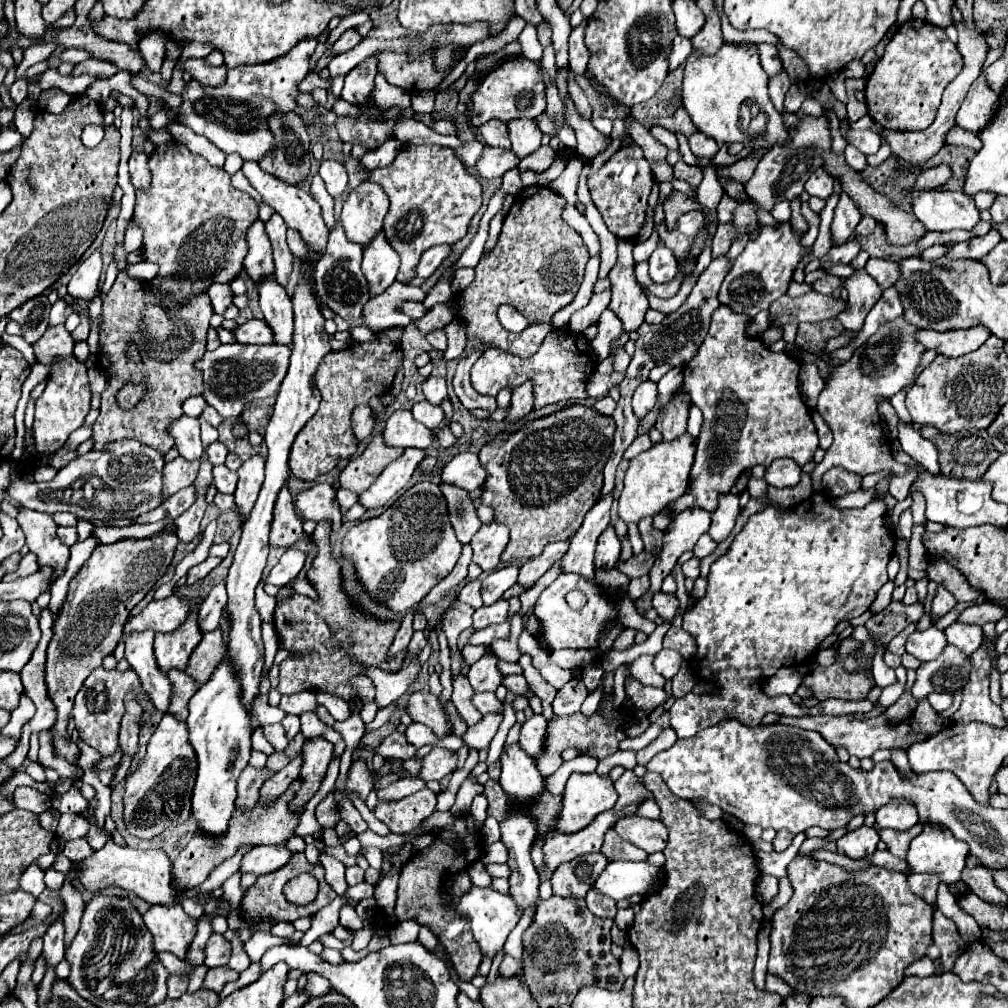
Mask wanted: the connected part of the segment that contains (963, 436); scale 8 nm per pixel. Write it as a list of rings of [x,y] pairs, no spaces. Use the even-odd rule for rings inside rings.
[[[923,426],[921,436],[931,440],[935,448],[939,448],[939,468],[943,468],[945,476],[957,480],[979,480],[987,468],[999,458],[999,452],[993,448],[987,430],[963,430],[959,434],[941,434],[933,426]]]

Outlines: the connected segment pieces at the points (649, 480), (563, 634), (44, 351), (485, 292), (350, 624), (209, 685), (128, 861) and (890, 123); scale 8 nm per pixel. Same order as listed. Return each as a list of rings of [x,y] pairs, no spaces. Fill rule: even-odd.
[[[689,434],[681,436],[675,442],[659,442],[651,450],[635,456],[625,474],[625,488],[619,496],[617,516],[625,524],[639,524],[641,518],[659,514],[663,508],[667,508],[669,502],[675,502],[679,496],[683,496],[683,492],[687,492],[693,456],[695,440]]]
[[[561,574],[553,584],[549,584],[541,596],[535,602],[533,614],[541,622],[541,640],[545,640],[553,650],[559,648],[597,648],[597,638],[601,628],[617,618],[619,610],[619,596],[615,594],[605,594],[595,588],[589,580],[575,576],[575,574]],[[571,590],[581,590],[587,596],[587,604],[581,610],[571,610],[565,602],[565,594]]]
[[[63,324],[55,328],[47,328],[47,332],[33,344],[37,362],[49,364],[51,372],[47,378],[47,388],[41,398],[35,402],[35,422],[33,422],[33,436],[35,448],[39,454],[55,454],[69,434],[83,426],[87,412],[91,410],[91,392],[87,382],[87,368],[73,356],[73,338],[65,330]]]
[[[529,186],[515,196],[497,244],[481,256],[475,268],[475,280],[453,300],[467,338],[519,358],[529,358],[537,352],[541,340],[553,330],[553,316],[573,302],[589,258],[581,234],[561,216],[565,204],[567,200],[547,186]],[[501,304],[513,304],[527,318],[529,326],[519,334],[505,330],[497,320],[497,308]]]
[[[321,520],[311,538],[319,546],[319,552],[307,572],[307,580],[315,586],[319,600],[311,600],[301,594],[293,594],[289,602],[277,604],[275,610],[275,628],[279,634],[279,646],[291,652],[301,652],[303,658],[287,658],[279,664],[279,684],[277,690],[281,694],[295,694],[307,690],[309,686],[337,694],[345,700],[355,700],[357,694],[349,686],[349,678],[361,674],[361,664],[379,666],[389,672],[397,672],[405,652],[385,662],[385,654],[393,642],[393,636],[399,628],[399,622],[379,622],[371,616],[365,616],[351,608],[347,596],[341,592],[341,574],[339,574],[339,560],[333,558],[329,548],[329,532],[331,520]],[[345,652],[349,654],[345,658]]]
[[[225,610],[219,624],[223,644],[225,644],[223,662],[217,664],[211,678],[193,694],[193,698],[189,700],[189,716],[187,716],[189,742],[197,754],[197,780],[195,780],[191,804],[193,804],[195,818],[199,820],[199,830],[211,836],[221,836],[227,830],[231,812],[235,810],[235,798],[237,798],[235,782],[241,770],[249,762],[251,732],[253,732],[251,716],[243,704],[239,676],[229,658],[229,632],[231,632],[229,622],[231,620]]]
[[[109,836],[101,850],[97,850],[93,856],[77,862],[77,866],[79,866],[81,884],[91,892],[97,892],[107,886],[119,886],[127,892],[137,894],[139,898],[143,898],[149,904],[163,904],[163,906],[181,904],[185,898],[185,890],[179,890],[173,884],[171,860],[167,858],[165,852],[161,852],[161,848],[155,848],[155,850],[121,848],[113,842],[113,836]]]
[[[925,23],[918,29],[899,28],[867,80],[865,96],[869,116],[889,130],[927,128],[935,120],[945,86],[961,72],[961,68],[963,58],[957,46],[947,38],[947,34],[941,34],[937,26]]]

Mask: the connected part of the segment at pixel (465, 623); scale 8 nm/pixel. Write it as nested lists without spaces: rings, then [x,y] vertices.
[[[455,602],[447,614],[445,614],[445,620],[443,620],[443,632],[449,640],[449,648],[459,656],[459,664],[461,664],[461,674],[467,676],[469,672],[469,664],[463,660],[459,648],[457,648],[457,636],[471,626],[471,616],[473,616],[473,608],[469,608],[467,604],[461,604],[461,602]]]

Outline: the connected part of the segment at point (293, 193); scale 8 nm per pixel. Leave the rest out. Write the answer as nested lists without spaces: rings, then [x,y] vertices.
[[[243,162],[243,168],[241,172],[247,176],[247,180],[251,182],[251,186],[261,194],[263,202],[269,204],[283,220],[289,228],[295,228],[297,232],[301,232],[305,244],[313,250],[317,250],[319,254],[323,254],[325,250],[325,244],[327,244],[327,236],[329,236],[329,228],[325,226],[323,218],[321,218],[321,208],[319,204],[313,200],[313,196],[297,186],[291,186],[287,184],[285,180],[279,180],[277,176],[269,176],[267,172],[263,172],[259,168],[259,162]]]

